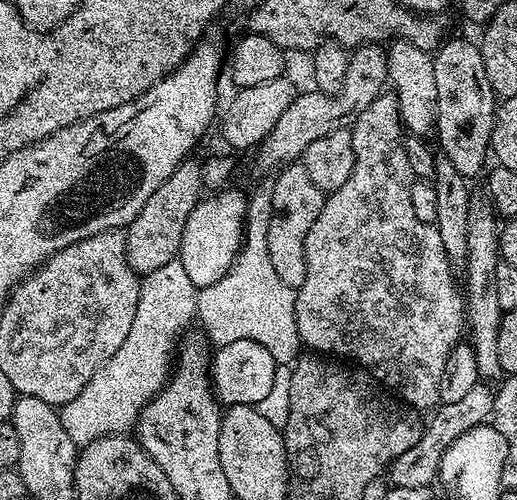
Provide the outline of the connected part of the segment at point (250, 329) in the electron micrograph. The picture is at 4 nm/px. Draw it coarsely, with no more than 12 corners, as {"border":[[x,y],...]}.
{"border":[[273,181],[249,197],[244,242],[196,318],[213,347],[302,353],[296,290],[270,261]]}

